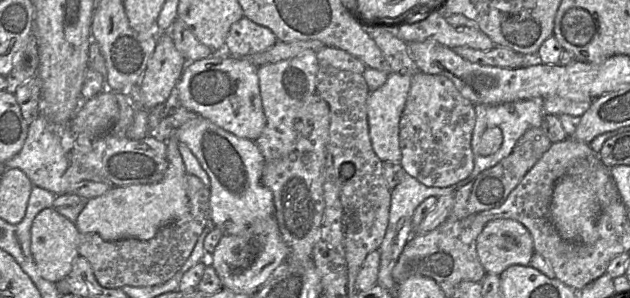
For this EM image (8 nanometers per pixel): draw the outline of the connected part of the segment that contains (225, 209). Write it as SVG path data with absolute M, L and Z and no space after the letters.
M197 117L175 131L210 179L210 223L224 234L238 235L257 220L274 215L273 196L263 184L265 160L255 142L237 137L208 119Z

